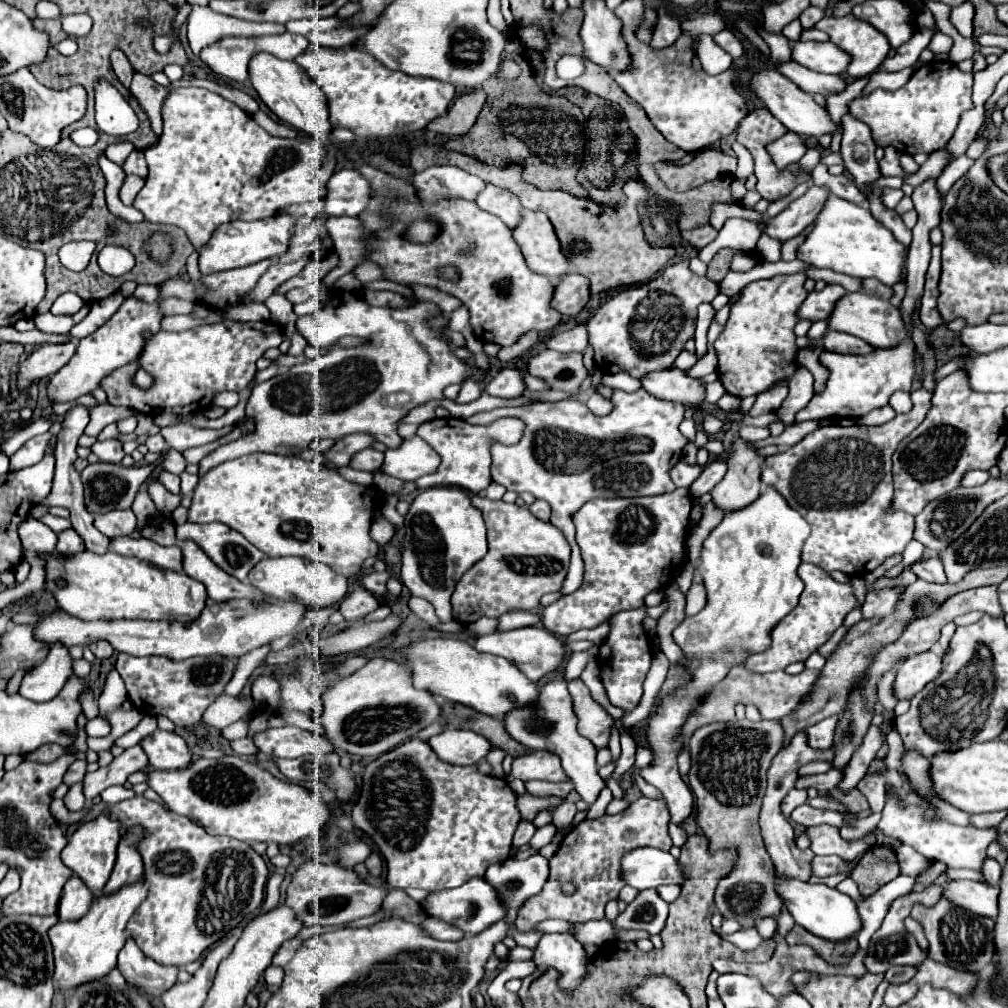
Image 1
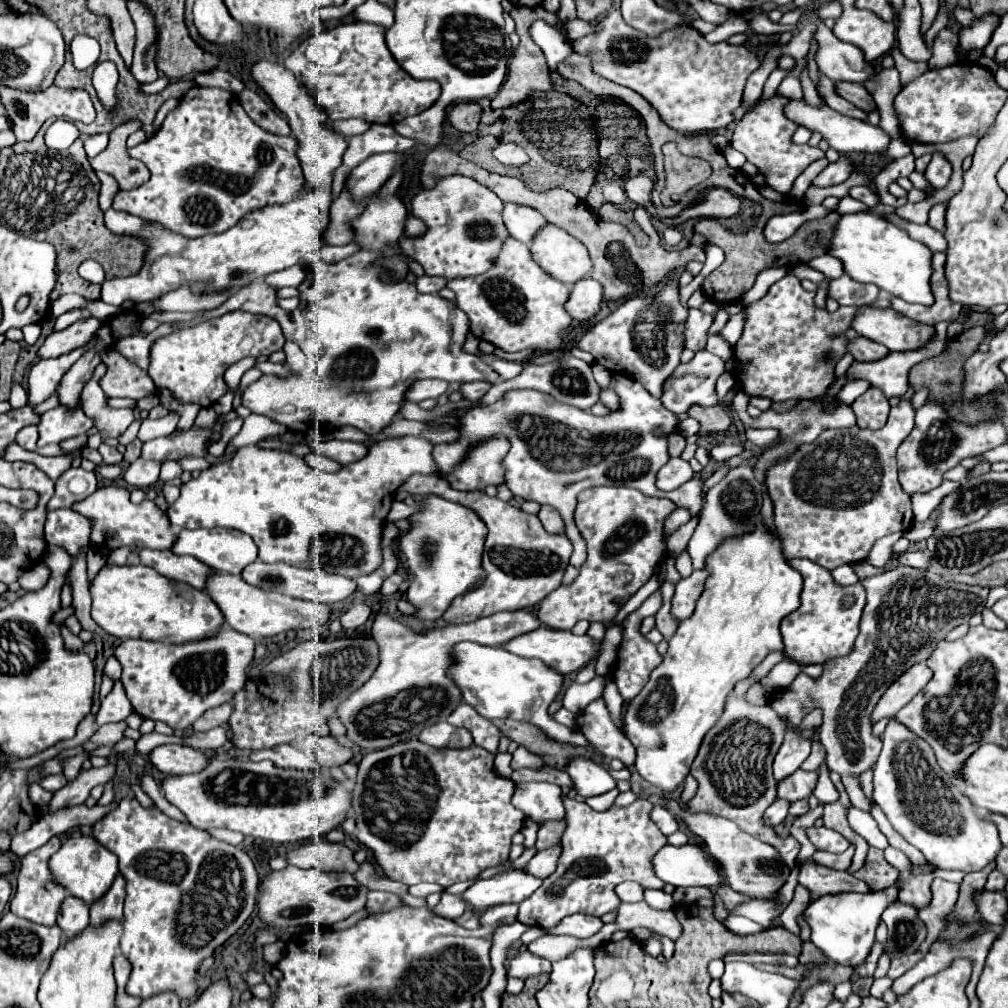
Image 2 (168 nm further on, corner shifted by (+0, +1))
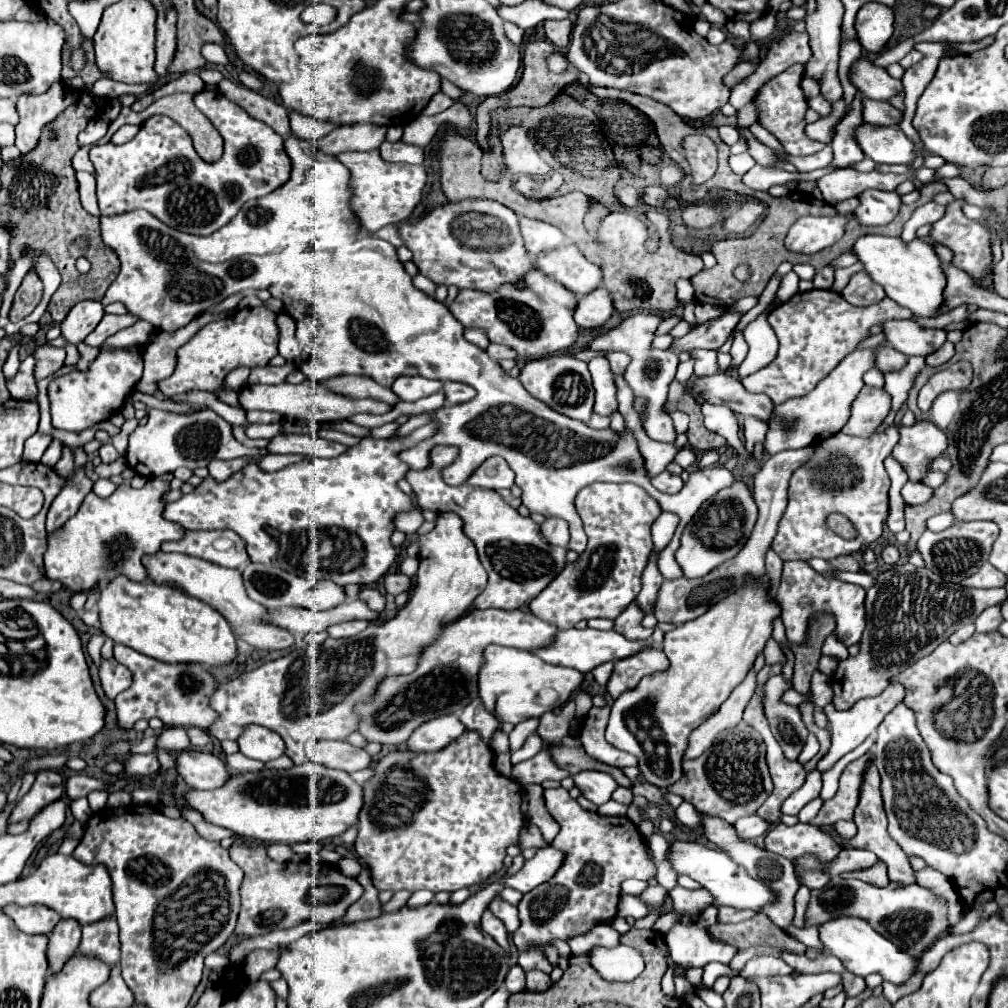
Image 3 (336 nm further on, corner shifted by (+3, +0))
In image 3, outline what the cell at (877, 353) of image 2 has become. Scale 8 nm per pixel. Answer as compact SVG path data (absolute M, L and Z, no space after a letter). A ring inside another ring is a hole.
M881 344L881 346L875 348L875 368L881 370L881 372L885 372L885 370L899 370L905 360L907 360L907 356L897 352L889 344Z

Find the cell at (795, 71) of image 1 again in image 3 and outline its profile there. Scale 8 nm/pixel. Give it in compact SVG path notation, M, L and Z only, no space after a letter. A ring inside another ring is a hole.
M863 98L863 122L877 126L895 126L901 122L901 118L903 114L897 108L893 108L889 102Z

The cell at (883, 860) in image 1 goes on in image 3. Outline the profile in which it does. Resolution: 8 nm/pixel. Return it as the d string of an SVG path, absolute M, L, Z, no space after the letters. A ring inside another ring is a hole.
M879 860L877 864L873 864L871 868L867 868L867 870L857 870L857 872L847 872L847 874L843 874L845 878L859 878L859 880L863 880L863 882L867 882L867 884L873 884L873 886L879 886L879 888L883 888L883 886L887 886L889 884L889 878L887 878L887 866Z

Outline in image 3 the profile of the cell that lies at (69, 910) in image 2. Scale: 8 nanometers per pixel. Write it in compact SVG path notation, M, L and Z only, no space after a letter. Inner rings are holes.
M61 918L49 936L49 966L51 970L61 970L61 966L77 952L81 942L81 924L73 918Z

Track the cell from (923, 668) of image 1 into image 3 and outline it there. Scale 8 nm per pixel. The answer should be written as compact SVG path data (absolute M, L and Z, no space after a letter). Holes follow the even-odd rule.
M889 684L889 686L885 688L885 692L881 692L879 696L875 696L875 698L863 698L863 700L859 700L851 710L845 710L845 712L837 712L837 710L833 708L833 704L827 704L827 706L823 708L823 712L827 714L829 722L831 722L833 740L831 740L831 748L829 748L827 756L823 756L823 758L819 760L817 770L819 770L819 772L829 770L841 756L845 756L847 752L851 752L853 748L857 748L867 736L875 734L875 730L877 730L877 726L883 722L883 718L885 718L897 704L901 704L903 698L905 698L905 686L901 686L901 684Z

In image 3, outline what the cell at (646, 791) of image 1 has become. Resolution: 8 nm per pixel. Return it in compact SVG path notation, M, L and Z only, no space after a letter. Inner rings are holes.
M699 814L701 816L701 826L703 826L703 836L713 842L717 848L721 848L735 864L739 864L741 868L747 870L747 874L759 882L763 882L765 886L771 888L771 892L775 894L775 900L767 906L763 906L759 910L759 914L765 914L767 918L771 918L773 924L777 924L779 928L787 928L791 924L791 918L793 918L793 896L799 888L799 882L795 878L795 868L793 868L793 862L789 862L787 858L775 854L775 852L769 852L765 848L759 848L757 844L749 842L749 840L743 840L739 838L739 834L735 832L735 826L725 822L723 818L711 818L707 814Z

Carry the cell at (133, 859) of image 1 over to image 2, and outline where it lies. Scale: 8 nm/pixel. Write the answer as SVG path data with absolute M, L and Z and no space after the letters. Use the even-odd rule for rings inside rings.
M118 875L114 879L114 885L110 887L110 893L106 893L102 899L98 899L94 905L90 905L90 925L100 927L110 919L122 919L122 903L124 903L124 879Z

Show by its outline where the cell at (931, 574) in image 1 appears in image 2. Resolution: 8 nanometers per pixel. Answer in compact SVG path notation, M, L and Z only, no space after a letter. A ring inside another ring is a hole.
M906 551L902 555L898 555L898 561L902 565L910 565L910 567L916 567L916 569L928 569L928 555L922 553L922 551Z

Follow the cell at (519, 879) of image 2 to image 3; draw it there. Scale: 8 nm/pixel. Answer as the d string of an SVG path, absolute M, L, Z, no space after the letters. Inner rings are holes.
M541 848L531 860L523 864L523 868L517 874L503 878L503 884L521 894L527 894L539 884L547 882L555 874L555 870L561 866L561 862L563 862L563 852L555 848Z

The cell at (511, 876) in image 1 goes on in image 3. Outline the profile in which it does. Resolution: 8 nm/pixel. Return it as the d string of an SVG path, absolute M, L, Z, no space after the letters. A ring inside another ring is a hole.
M531 784L531 786L525 786L523 790L525 790L525 794L523 794L521 810L523 810L524 816L530 823L541 828L541 834L543 834L547 846L551 846L561 828L555 822L555 818L547 812L545 798L543 798L543 788L539 784Z

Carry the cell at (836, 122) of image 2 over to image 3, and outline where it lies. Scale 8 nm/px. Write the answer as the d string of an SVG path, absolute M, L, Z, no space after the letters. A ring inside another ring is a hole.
M861 124L855 128L855 140L875 164L911 164L913 160L915 146L899 128Z

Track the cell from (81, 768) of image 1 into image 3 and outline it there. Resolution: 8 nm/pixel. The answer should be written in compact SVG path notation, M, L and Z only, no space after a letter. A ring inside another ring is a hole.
M41 770L41 772L37 772L37 778L35 778L31 790L15 806L9 822L31 820L33 814L37 814L47 804L59 800L61 796L63 796L63 778L61 778L61 774L53 772L53 770Z

